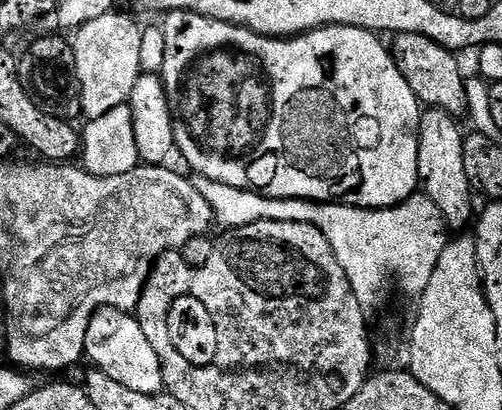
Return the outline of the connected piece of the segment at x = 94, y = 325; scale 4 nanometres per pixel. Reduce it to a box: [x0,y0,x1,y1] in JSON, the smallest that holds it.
[85,306,167,394]

